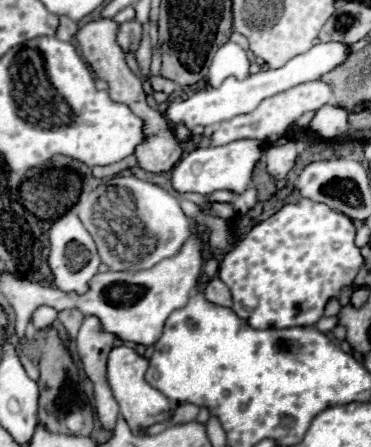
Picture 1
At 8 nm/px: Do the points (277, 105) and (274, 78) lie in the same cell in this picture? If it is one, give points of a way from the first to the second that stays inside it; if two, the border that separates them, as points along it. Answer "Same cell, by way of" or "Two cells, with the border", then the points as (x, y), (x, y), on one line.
Two cells, with the border (214, 127), (220, 122), (232, 120), (236, 116), (253, 112), (260, 102), (272, 98), (272, 96), (277, 96), (300, 84), (307, 84), (320, 79)

